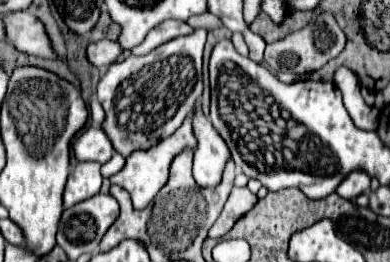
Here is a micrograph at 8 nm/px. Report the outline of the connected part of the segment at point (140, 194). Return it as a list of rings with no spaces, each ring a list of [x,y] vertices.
[[[191,117],[185,119],[185,123],[181,125],[179,131],[175,131],[171,137],[159,141],[159,145],[155,145],[155,147],[151,147],[147,151],[133,153],[127,159],[125,167],[119,173],[111,175],[109,181],[115,183],[115,185],[119,185],[119,187],[123,187],[123,189],[127,189],[131,193],[135,209],[143,209],[143,207],[147,207],[151,203],[151,197],[155,197],[155,193],[167,183],[167,173],[169,173],[171,157],[175,157],[175,153],[179,153],[179,149],[185,149],[185,147],[195,149],[195,137],[191,133]]]

